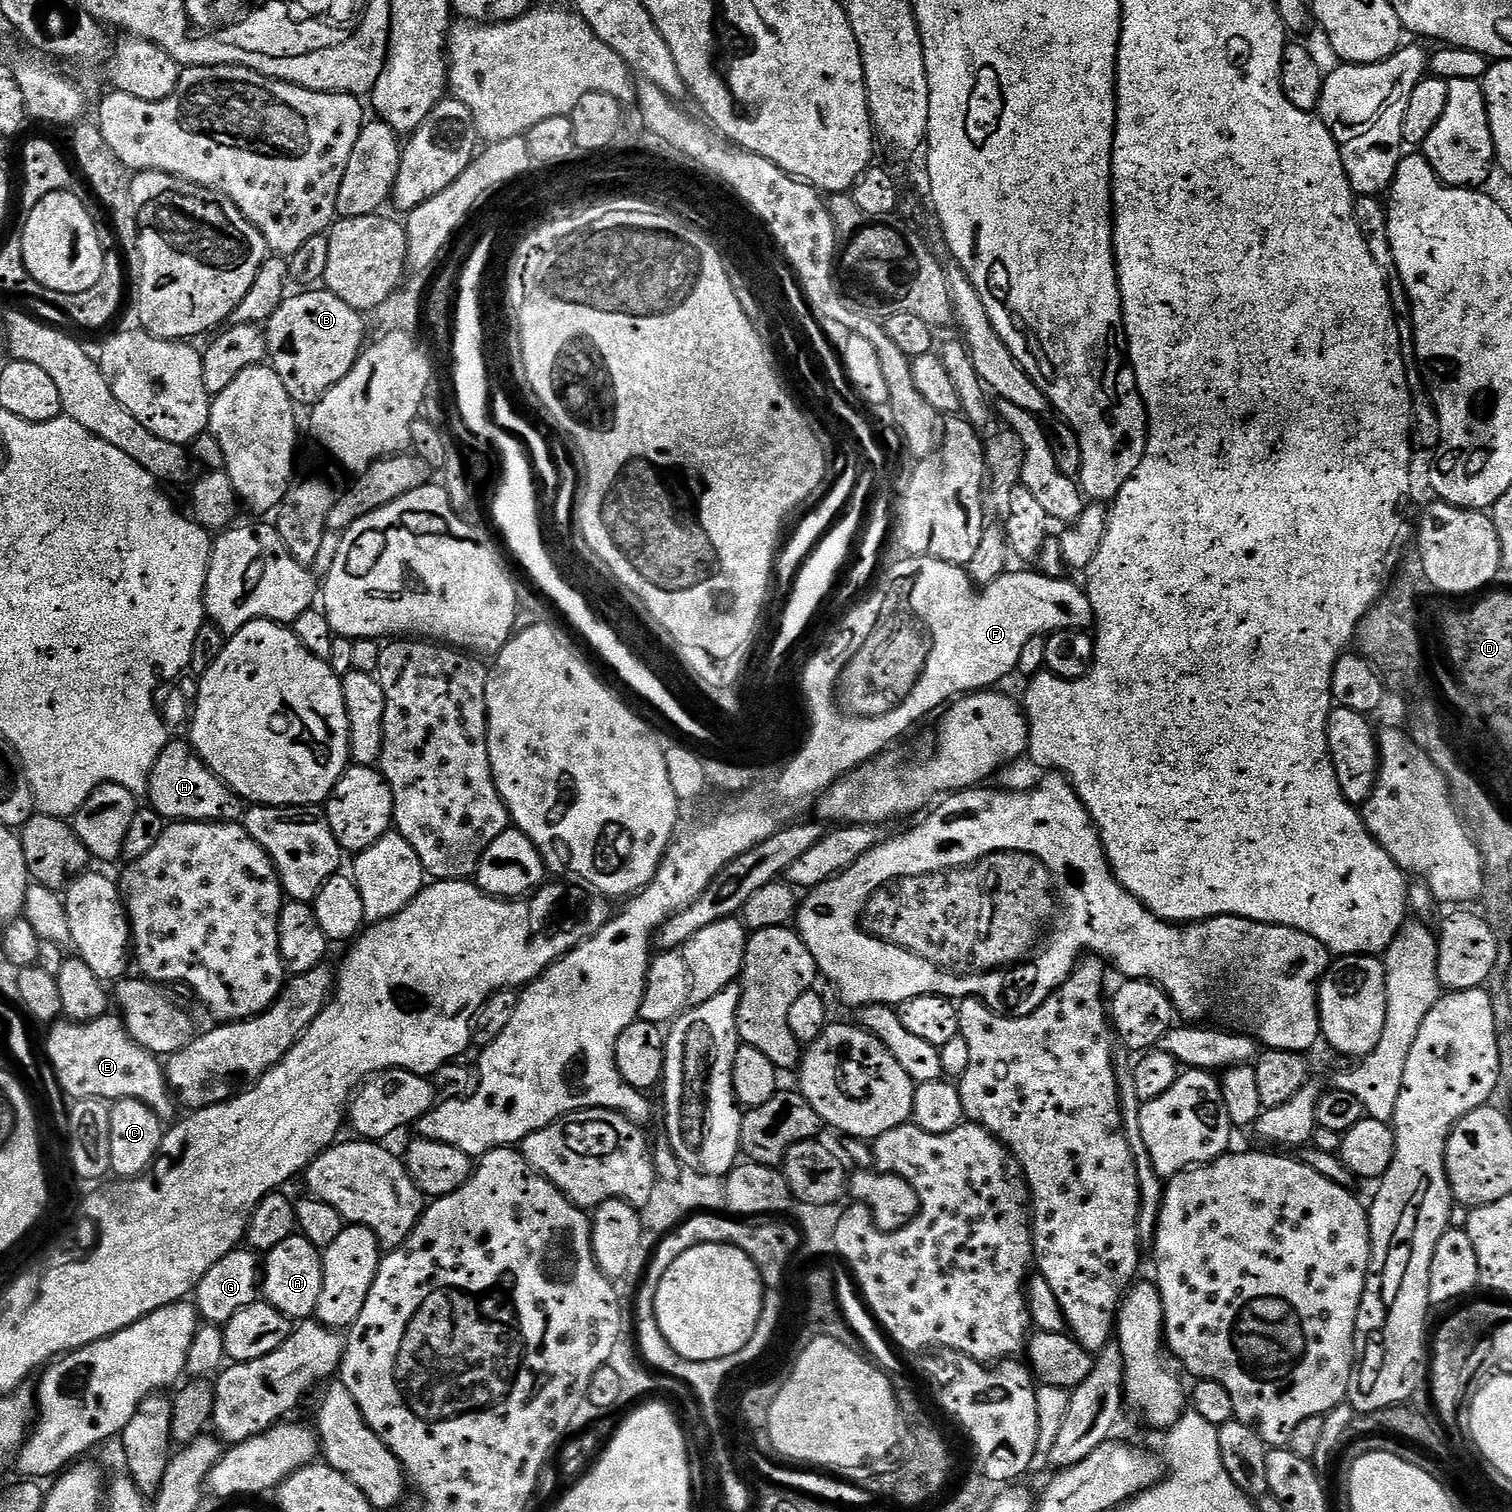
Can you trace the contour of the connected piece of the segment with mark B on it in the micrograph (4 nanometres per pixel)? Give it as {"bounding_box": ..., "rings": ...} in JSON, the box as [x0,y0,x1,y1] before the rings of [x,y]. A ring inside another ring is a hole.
{"bounding_box":[266,290,365,406],"rings":[[[300,290],[297,296],[289,295],[266,321],[270,367],[282,378],[286,394],[293,404],[311,406],[356,365],[365,347],[364,320],[342,298],[327,290]]]}

